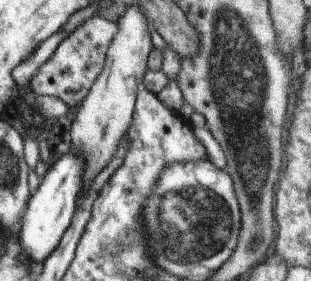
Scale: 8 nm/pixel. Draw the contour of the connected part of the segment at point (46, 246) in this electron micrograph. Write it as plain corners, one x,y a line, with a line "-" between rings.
73,152
63,154
62,157
46,173
36,192
31,195
25,213
22,215
19,246
24,255
25,263
30,261
42,262
58,248
63,234
72,222
75,210
83,188
83,159

